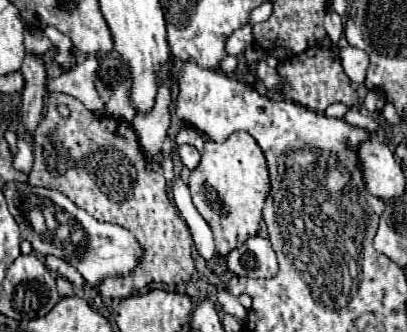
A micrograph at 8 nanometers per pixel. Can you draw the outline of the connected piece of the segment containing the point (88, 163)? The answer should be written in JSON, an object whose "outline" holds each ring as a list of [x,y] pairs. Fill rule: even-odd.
{"outline":[[[49,92],[47,114],[33,134],[33,154],[35,164],[29,174],[31,186],[63,192],[95,220],[119,224],[133,232],[141,242],[141,264],[137,264],[127,276],[103,280],[99,284],[103,298],[127,298],[145,286],[157,284],[177,288],[189,282],[195,270],[191,260],[193,240],[189,226],[181,220],[177,208],[167,198],[163,174],[149,168],[141,154],[139,138],[129,122],[113,116],[95,116],[77,98],[63,92]],[[61,104],[71,110],[67,118],[57,110]]]}

